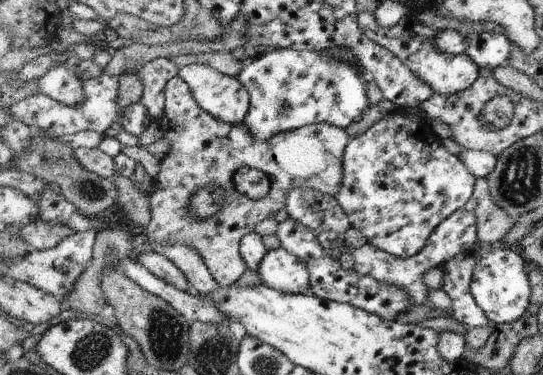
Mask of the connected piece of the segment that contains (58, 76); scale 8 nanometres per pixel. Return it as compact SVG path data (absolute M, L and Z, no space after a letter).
M65 64L51 68L38 83L43 93L62 103L73 106L84 103L84 82L77 77L74 69Z

